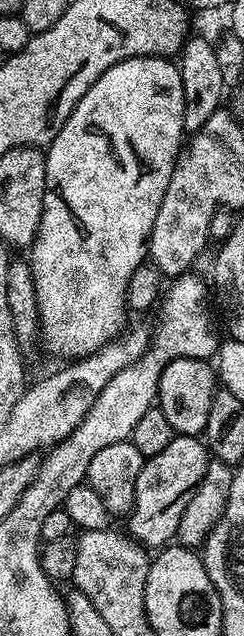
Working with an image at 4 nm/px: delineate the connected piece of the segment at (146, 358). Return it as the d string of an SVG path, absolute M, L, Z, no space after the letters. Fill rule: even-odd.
M194 274L176 277L173 284L168 285L160 305L161 316L165 319L165 333L161 341L154 343L150 351L134 362L130 368L124 368L103 391L99 398L87 410L83 422L75 426L75 430L66 440L61 441L59 450L48 453L45 464L38 471L37 477L21 492L21 502L37 502L41 508L41 517L47 518L49 512L55 511L66 503L77 484L82 483L89 475L91 458L103 450L103 446L115 446L119 442L132 437L139 418L154 407L158 399L157 387L161 381L161 372L171 360L180 356L209 360L218 351L218 341L213 341L209 333L209 320L205 317L205 284ZM61 451L61 452L57 452ZM53 452L53 453L52 453Z

